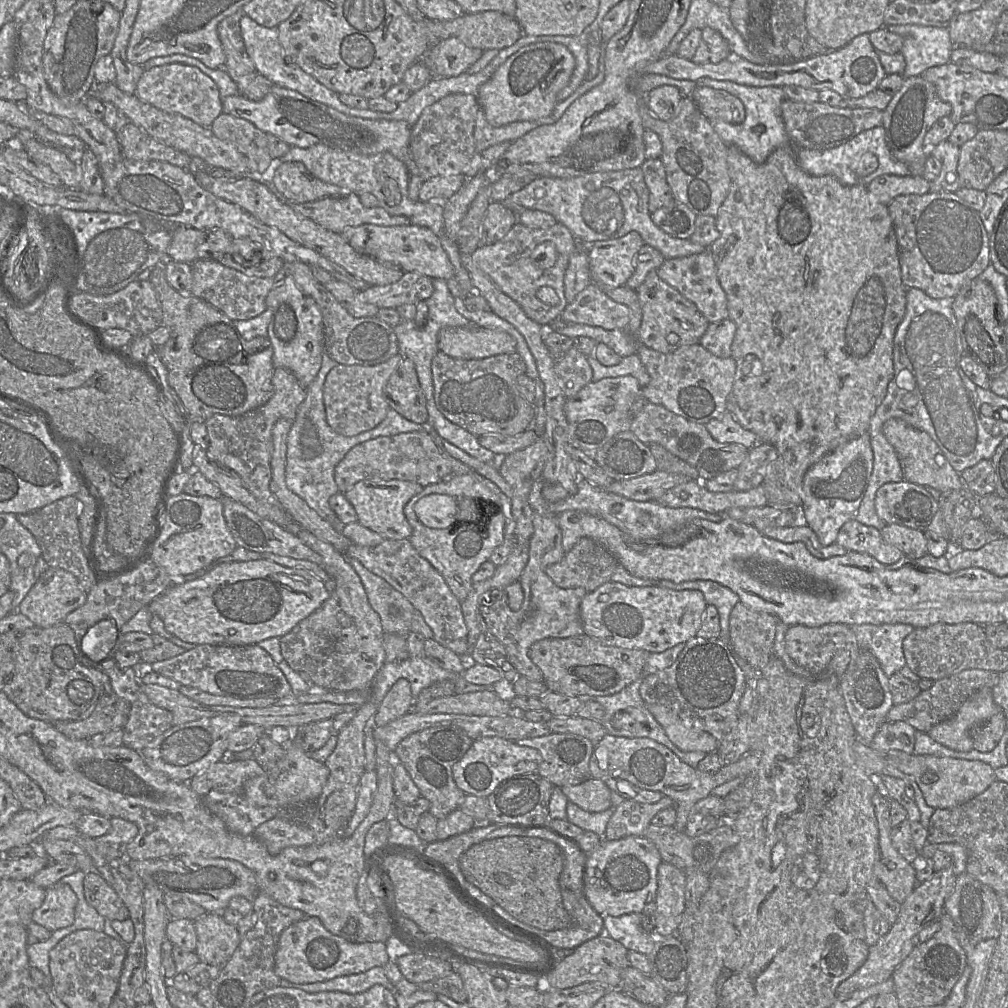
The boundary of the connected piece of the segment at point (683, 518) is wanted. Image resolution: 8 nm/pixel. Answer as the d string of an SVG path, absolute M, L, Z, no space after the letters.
M584 478L579 479L577 483L578 490L574 495L555 503L549 503L543 498L542 487L543 480L539 479L532 484L529 493L528 502L534 510L534 513L538 512L557 515L567 510L581 511L606 520L634 540L659 538L662 534L672 532L695 519L719 522L722 520L723 516L725 516L725 514L709 513L695 508L671 508L661 505L656 500L630 500L621 495L607 492L604 488L597 487Z

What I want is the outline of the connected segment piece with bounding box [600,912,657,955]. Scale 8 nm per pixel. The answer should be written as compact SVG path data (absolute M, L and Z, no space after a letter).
M628 913L621 916L600 914L603 919L604 933L620 942L627 950L648 955L656 942L656 929L654 933L640 930L641 913Z

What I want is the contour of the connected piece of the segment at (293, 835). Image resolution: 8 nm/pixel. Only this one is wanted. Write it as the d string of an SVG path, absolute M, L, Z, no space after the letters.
M278 815L258 826L253 836L265 845L272 855L291 846L308 846L314 843L314 833L308 826L299 826Z

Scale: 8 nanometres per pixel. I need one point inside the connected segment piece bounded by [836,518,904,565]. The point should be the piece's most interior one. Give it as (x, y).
(854, 536)

